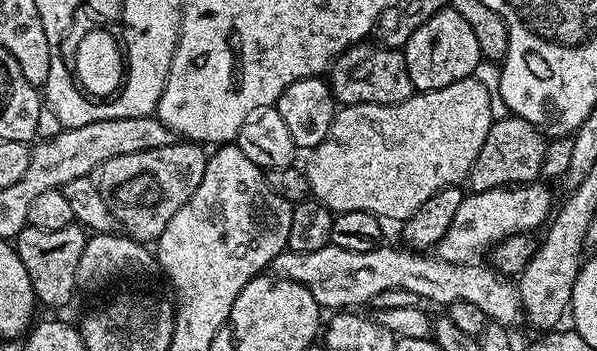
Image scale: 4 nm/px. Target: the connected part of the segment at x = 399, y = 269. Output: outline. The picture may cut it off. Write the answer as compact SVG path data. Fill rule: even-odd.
M331 244L318 248L318 252L294 252L286 249L274 256L270 270L277 278L302 284L310 292L310 296L314 296L317 304L328 312L364 308L362 306L367 307L372 298L378 296L378 292L402 288L406 292L414 292L416 299L425 303L437 302L440 308L446 308L458 300L466 300L469 304L482 308L489 320L500 322L509 328L515 327L516 321L521 321L517 283L503 274L497 274L489 265L476 266L480 264L467 262L454 264L439 256L427 256L406 248L395 250L388 245L382 244L370 252L346 252L346 248Z

